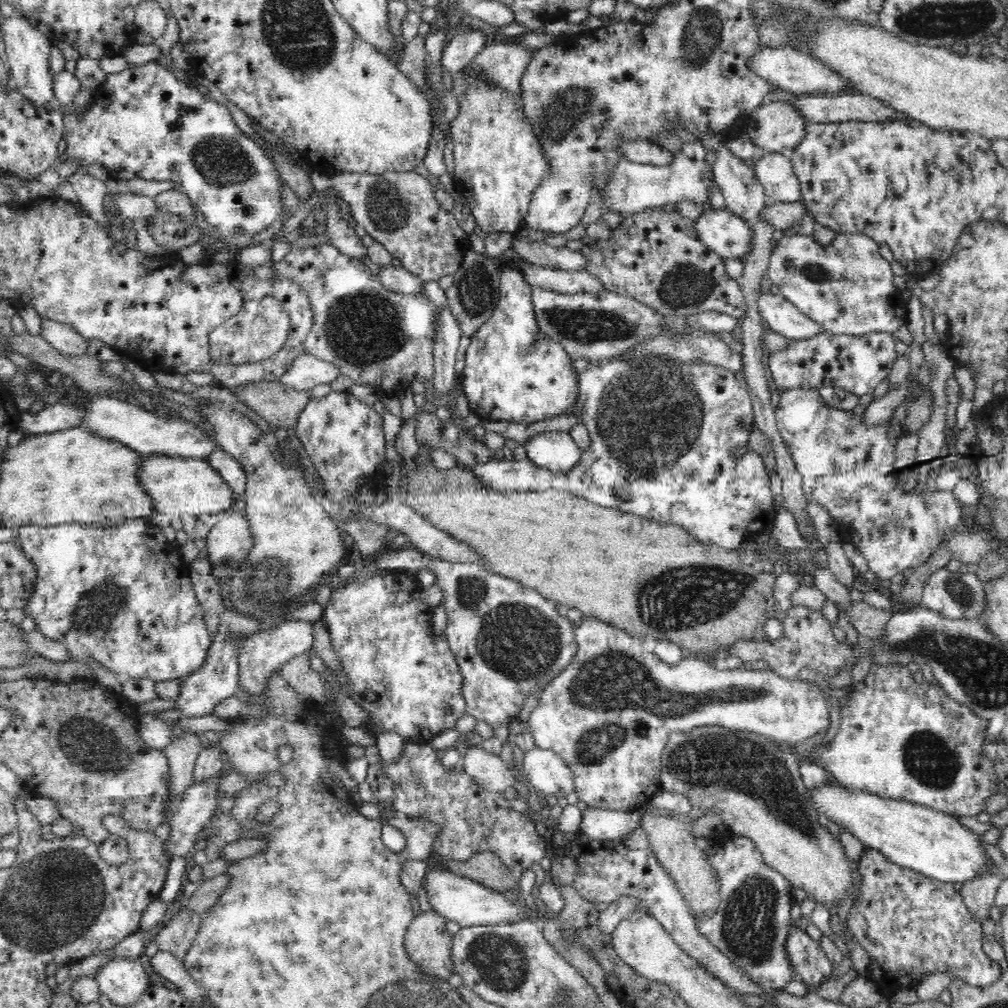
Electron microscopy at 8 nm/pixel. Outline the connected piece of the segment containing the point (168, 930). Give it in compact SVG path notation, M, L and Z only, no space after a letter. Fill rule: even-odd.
M188 909L178 910L168 924L155 930L153 937L160 951L172 953L182 960L196 938L203 917Z

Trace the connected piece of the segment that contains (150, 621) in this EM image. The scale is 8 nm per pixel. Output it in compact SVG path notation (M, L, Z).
M145 517L121 520L118 523L66 523L50 526L23 526L15 531L17 536L17 544L22 551L22 555L26 555L35 566L35 580L31 596L28 598L27 606L22 609L25 617L32 618L35 623L35 629L38 630L46 639L54 640L59 644L64 644L66 651L70 653L70 657L75 661L87 662L90 659L100 663L110 671L116 674L124 673L129 678L148 678L154 682L162 682L165 680L176 680L181 677L187 677L192 674L192 670L198 670L198 666L202 666L206 651L210 649L210 634L207 632L206 624L203 616L203 609L197 600L193 584L189 576L189 565L183 562L178 544L170 542L164 537L162 529L153 525L150 520Z

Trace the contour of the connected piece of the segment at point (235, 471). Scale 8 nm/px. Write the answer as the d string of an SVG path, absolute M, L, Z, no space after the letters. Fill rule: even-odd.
M219 446L214 448L204 460L208 461L210 467L216 469L218 475L228 483L234 498L242 500L242 492L246 486L246 473L244 473L242 465Z

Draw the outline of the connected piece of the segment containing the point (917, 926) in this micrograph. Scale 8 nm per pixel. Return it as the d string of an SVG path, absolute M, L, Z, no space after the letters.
M869 848L863 850L857 870L860 873L860 884L844 926L866 950L870 979L878 986L882 996L888 998L900 987L914 989L923 976L934 973L950 974L952 979L960 979L974 986L990 986L994 980L998 980L1000 965L983 949L983 942L989 937L984 936L981 920L969 911L961 892L954 889L952 882L942 882L894 864L882 853Z

